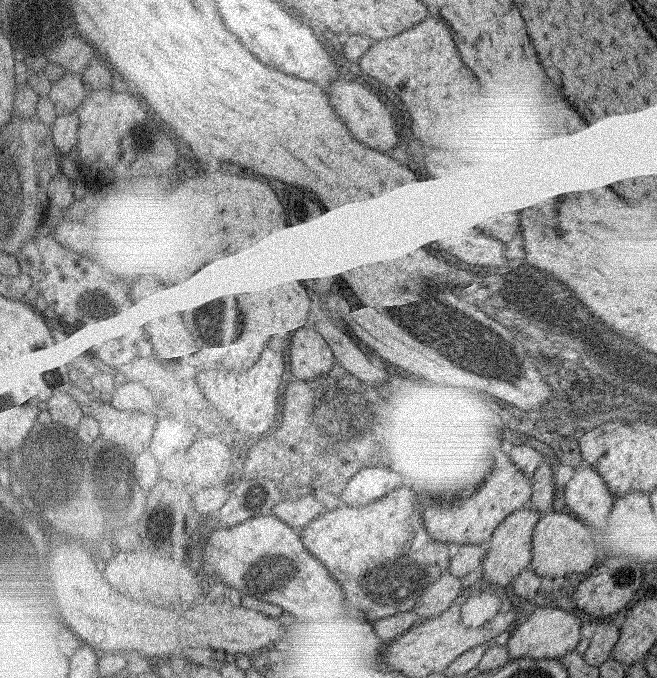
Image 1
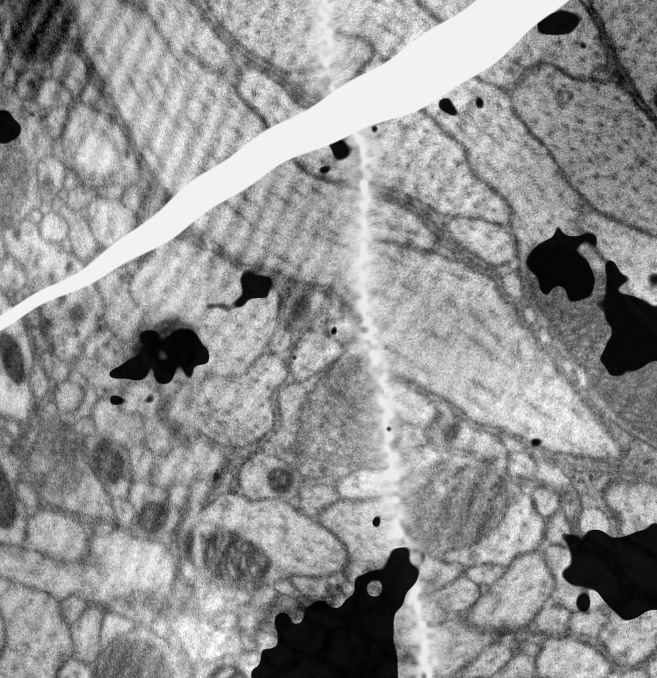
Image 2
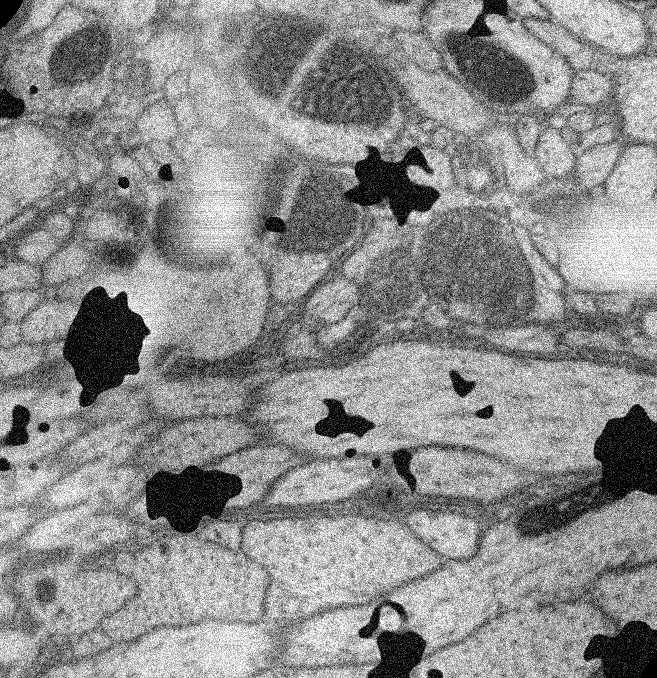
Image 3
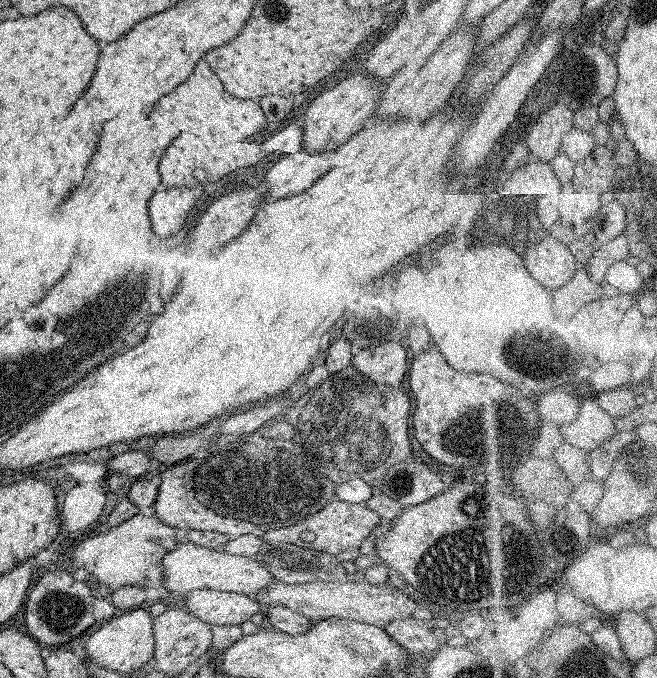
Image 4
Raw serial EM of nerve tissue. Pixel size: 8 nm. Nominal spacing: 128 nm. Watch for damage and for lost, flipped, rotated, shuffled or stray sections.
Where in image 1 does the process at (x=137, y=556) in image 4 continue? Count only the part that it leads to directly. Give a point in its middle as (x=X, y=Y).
(x=559, y=548)

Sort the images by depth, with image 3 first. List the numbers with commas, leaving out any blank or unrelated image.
3, 4, 2, 1

